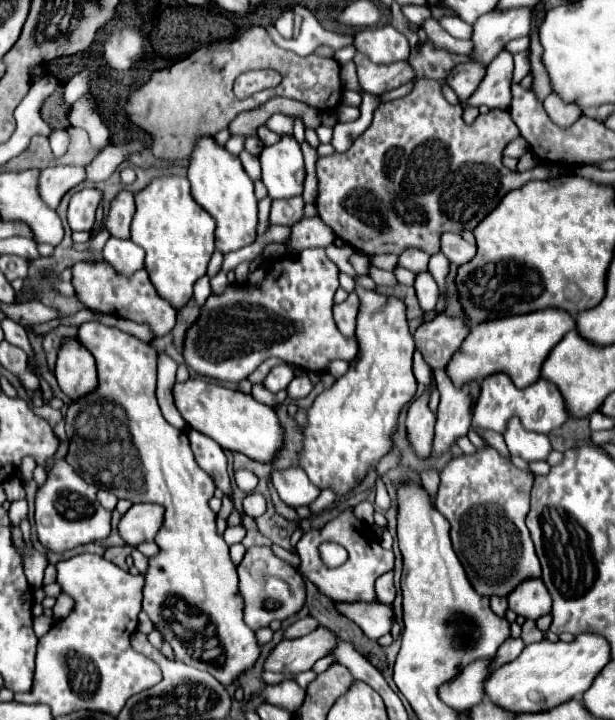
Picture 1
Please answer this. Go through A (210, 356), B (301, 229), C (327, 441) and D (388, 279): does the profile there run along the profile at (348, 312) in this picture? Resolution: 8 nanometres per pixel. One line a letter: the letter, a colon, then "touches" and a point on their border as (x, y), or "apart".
A: touches (336, 325)
B: apart
C: touches (358, 310)
D: apart

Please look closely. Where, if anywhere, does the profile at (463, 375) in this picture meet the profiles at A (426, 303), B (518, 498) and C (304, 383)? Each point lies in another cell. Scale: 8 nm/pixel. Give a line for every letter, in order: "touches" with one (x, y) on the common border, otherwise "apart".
A: apart
B: apart
C: apart

